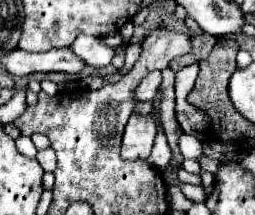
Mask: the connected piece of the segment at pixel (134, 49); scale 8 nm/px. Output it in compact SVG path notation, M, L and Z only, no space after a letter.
M129 43L125 47L125 64L129 65L129 71L141 54L141 43Z

